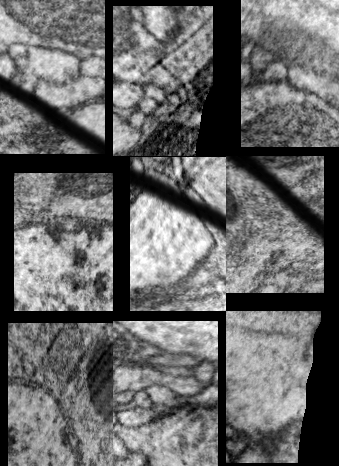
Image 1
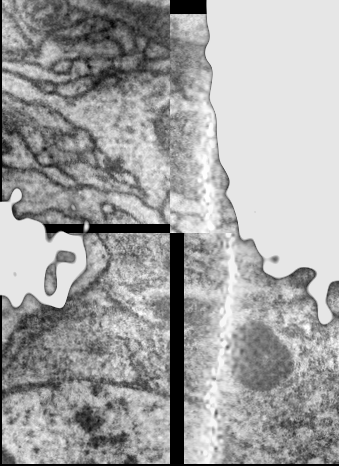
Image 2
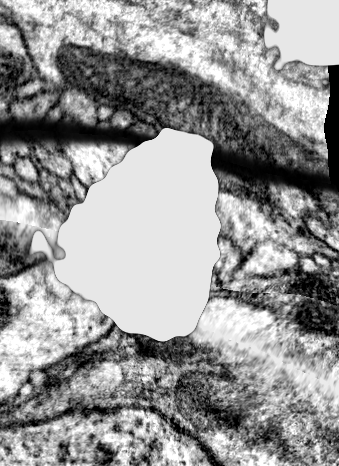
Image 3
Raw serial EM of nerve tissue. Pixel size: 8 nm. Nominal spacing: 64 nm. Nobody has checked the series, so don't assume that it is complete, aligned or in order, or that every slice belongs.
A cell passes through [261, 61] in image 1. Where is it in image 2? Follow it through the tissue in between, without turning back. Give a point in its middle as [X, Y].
[156, 51]

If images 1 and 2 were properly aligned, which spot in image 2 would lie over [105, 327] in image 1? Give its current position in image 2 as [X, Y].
[250, 306]

